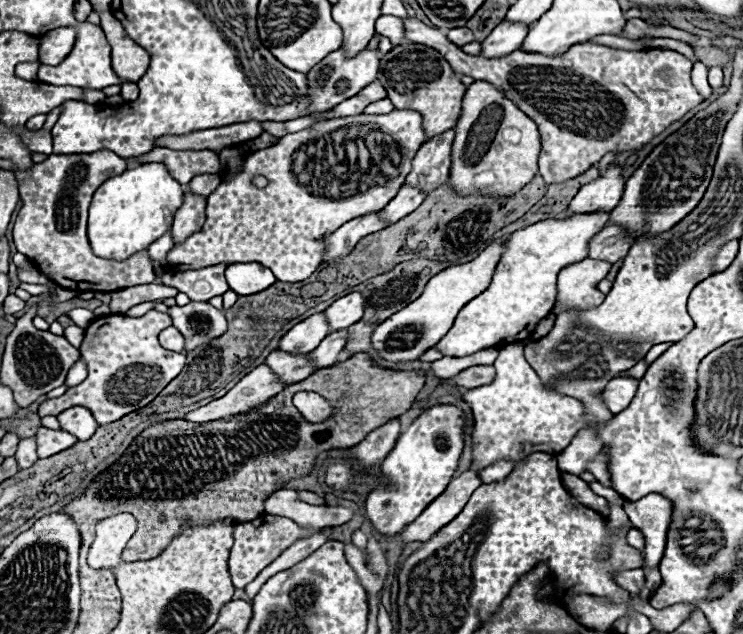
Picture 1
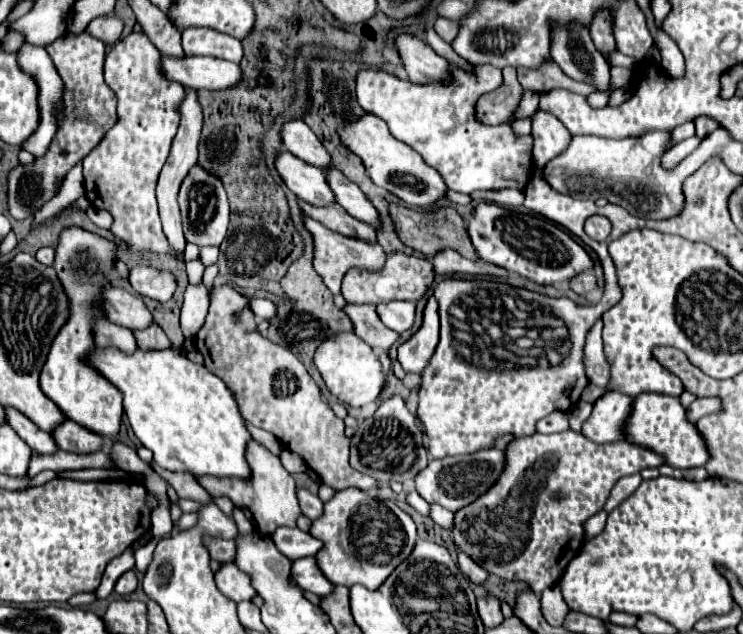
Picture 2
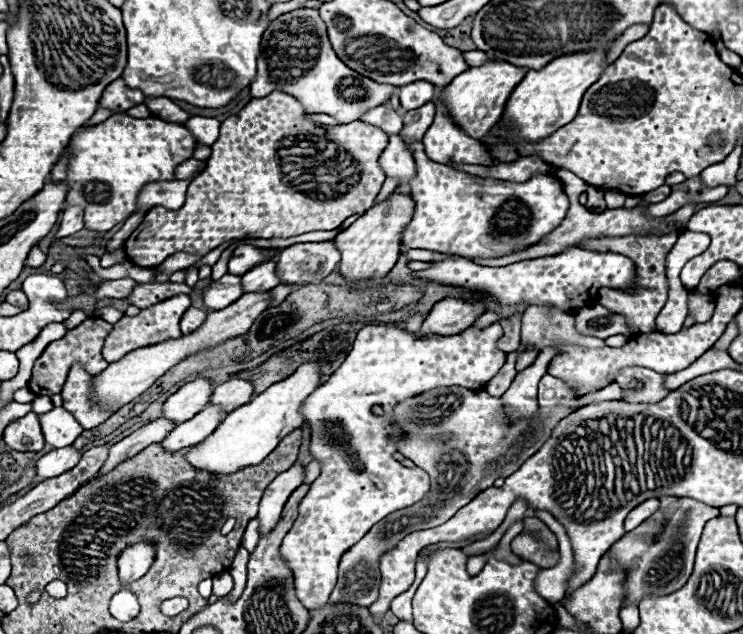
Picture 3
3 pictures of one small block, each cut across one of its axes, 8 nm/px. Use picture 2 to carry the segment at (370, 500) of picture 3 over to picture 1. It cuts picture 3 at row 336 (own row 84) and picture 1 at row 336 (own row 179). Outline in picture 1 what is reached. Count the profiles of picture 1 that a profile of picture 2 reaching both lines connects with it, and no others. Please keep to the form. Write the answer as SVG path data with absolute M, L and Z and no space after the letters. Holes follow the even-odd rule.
M606 212L576 214L576 216L566 218L566 220L542 220L542 222L536 222L532 226L526 226L526 228L512 232L510 238L504 242L504 252L498 260L498 266L494 268L494 276L490 280L490 286L482 294L472 298L460 310L450 332L434 348L440 350L444 356L470 356L470 354L484 350L484 348L504 346L510 342L520 342L520 340L530 338L532 332L536 330L538 322L544 320L554 306L558 272L562 268L566 268L568 264L576 264L588 256L588 242L596 232L600 232L608 224L608 216L610 214L606 214Z

